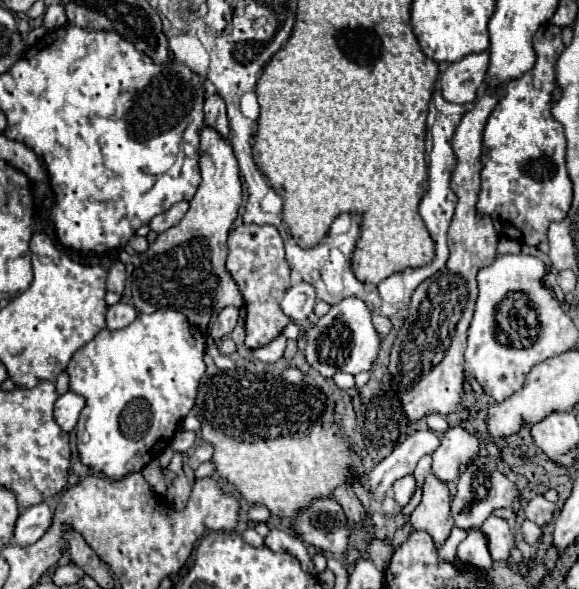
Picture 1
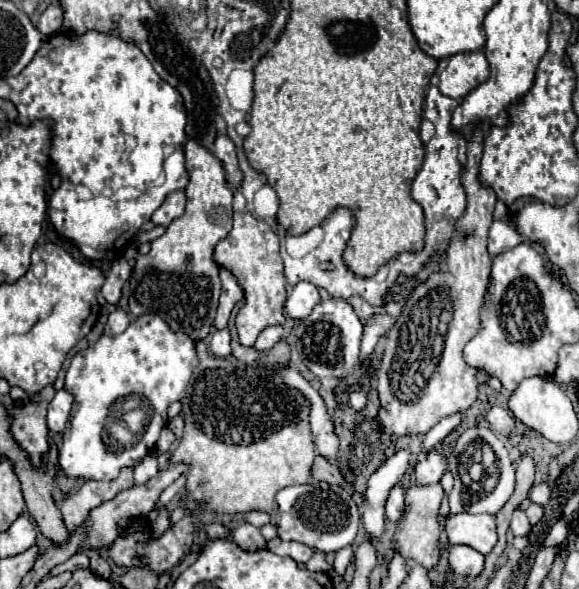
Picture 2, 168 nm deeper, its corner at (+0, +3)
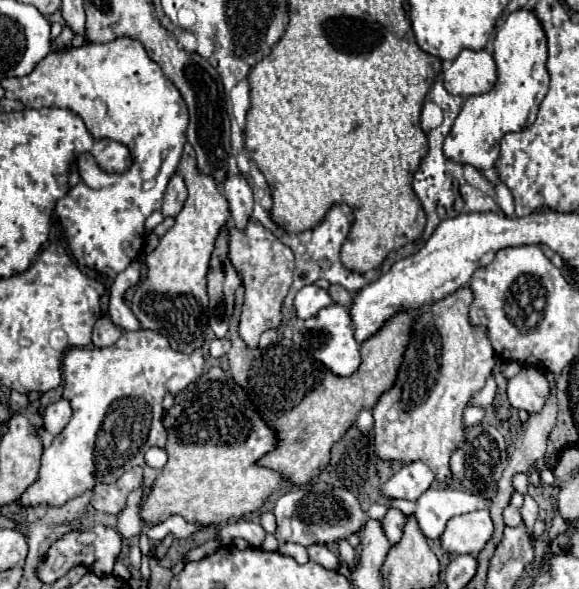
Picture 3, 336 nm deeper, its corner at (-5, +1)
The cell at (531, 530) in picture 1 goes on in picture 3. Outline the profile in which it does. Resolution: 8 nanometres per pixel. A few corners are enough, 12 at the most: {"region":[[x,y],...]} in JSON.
{"region":[[508,505],[504,509],[504,523],[518,527],[522,523],[520,509]]}

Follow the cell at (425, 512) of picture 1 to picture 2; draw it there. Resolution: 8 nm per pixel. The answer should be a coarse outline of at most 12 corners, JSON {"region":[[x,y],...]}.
{"region":[[441,485],[409,487],[391,549],[431,571],[439,561]]}

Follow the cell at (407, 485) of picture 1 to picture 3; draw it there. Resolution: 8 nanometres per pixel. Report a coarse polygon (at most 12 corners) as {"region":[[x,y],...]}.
{"region":[[390,507],[382,519],[392,545],[400,541],[406,515]]}

